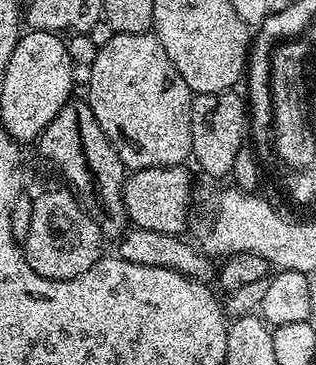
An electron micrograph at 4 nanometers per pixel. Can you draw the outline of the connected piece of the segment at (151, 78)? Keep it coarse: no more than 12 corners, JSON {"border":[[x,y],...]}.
{"border":[[149,32],[98,48],[87,103],[126,169],[190,159],[194,92]]}

